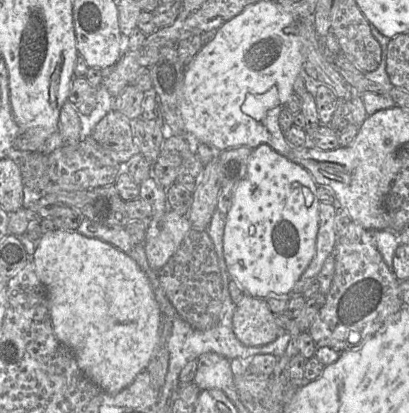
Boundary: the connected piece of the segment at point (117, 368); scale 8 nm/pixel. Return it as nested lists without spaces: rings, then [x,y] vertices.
[[[56,228],[55,230],[42,234],[36,245],[36,250],[31,257],[35,266],[36,274],[43,284],[49,303],[50,318],[53,332],[57,340],[73,355],[77,366],[84,376],[98,386],[102,391],[116,395],[129,386],[134,379],[145,371],[159,342],[159,329],[162,315],[159,305],[155,299],[153,290],[145,273],[139,265],[127,253],[117,249],[113,245],[98,238],[89,238],[77,231],[67,231]]]

